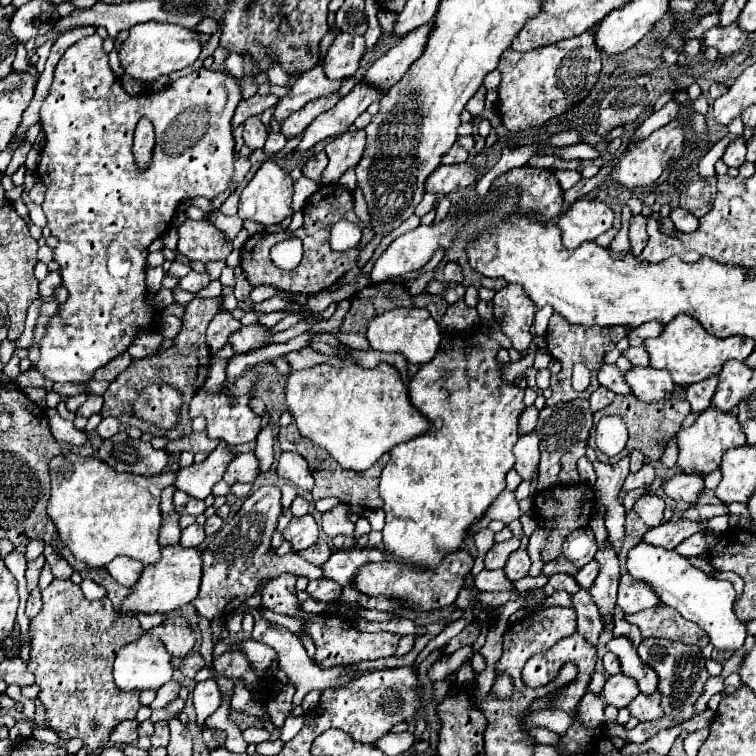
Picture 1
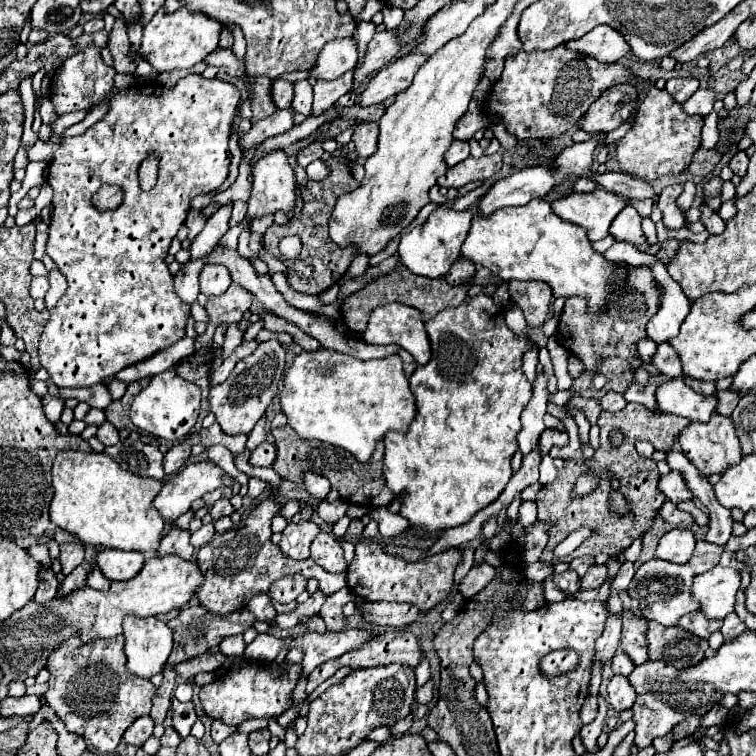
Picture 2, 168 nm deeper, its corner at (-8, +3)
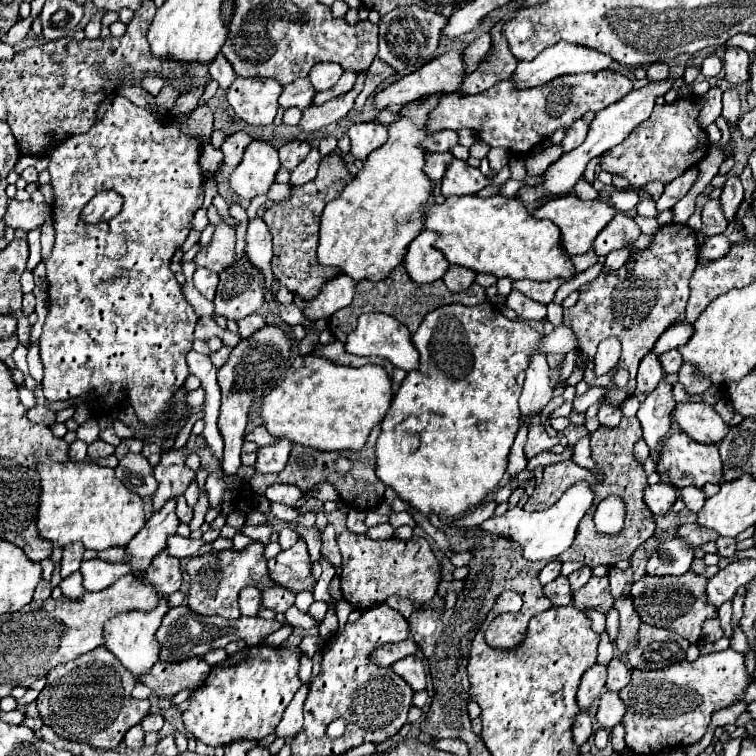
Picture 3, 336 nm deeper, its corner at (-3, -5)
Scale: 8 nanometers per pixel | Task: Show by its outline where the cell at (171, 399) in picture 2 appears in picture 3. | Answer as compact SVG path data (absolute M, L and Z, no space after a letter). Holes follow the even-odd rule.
M115 96L103 118L93 124L93 128L85 134L77 134L71 136L69 140L65 140L63 144L59 144L53 154L49 156L49 174L51 174L51 186L55 190L55 204L53 204L53 218L55 218L55 248L53 254L49 256L49 260L45 262L47 266L47 284L49 284L49 314L45 318L43 324L43 334L41 334L41 360L43 360L43 368L45 368L45 378L41 382L43 386L43 394L47 400L69 400L69 398L79 398L83 394L95 394L99 398L99 408L101 414L107 414L107 410L117 408L121 404L123 398L127 398L127 402L135 408L139 420L143 420L147 426L157 424L159 420L167 420L167 410L169 410L169 400L173 398L175 390L183 386L185 378L189 376L187 370L187 362L185 356L193 346L193 332L195 332L195 324L197 324L197 316L193 312L193 306L185 300L181 284L177 282L175 274L169 270L171 258L173 254L181 248L181 244L187 240L189 230L191 230L191 220L193 214L197 212L197 208L201 208L203 204L203 190L201 190L201 170L199 170L199 156L201 156L201 142L193 136L185 136L179 132L179 124L185 122L187 116L181 118L167 118L161 124L157 122L157 118L153 118L153 114L141 106L135 106L133 102L129 102L123 96ZM103 190L115 190L117 194L123 196L123 212L119 212L115 218L111 218L109 222L99 222L99 224L87 224L79 218L83 206L97 194Z

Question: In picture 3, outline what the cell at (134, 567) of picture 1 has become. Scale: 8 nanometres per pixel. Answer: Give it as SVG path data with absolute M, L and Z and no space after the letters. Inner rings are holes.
M83 560L81 562L81 576L83 576L83 588L87 592L97 592L107 588L109 584L117 582L121 576L129 574L129 564L125 562L117 562L117 564L109 564L103 560Z

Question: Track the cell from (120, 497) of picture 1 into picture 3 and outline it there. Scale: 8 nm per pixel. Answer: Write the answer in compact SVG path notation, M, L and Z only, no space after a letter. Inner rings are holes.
M39 460L37 472L41 480L41 498L37 510L37 530L49 542L67 546L83 542L89 550L105 550L125 546L145 524L143 500L129 492L111 468L95 462L53 462Z

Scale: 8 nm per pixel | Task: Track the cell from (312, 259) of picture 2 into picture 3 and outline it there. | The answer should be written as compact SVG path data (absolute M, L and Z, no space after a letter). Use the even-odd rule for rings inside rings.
M339 154L325 156L319 164L315 180L301 186L291 186L291 196L287 200L275 202L271 208L265 210L263 220L273 236L273 274L277 276L281 286L285 286L295 296L301 296L303 300L317 298L321 286L339 274L337 268L321 266L317 262L319 218L325 204L329 200L335 200L351 180L353 176L345 168Z

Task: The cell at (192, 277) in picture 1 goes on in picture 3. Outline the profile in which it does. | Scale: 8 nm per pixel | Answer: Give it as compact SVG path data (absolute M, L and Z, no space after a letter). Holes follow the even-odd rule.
M197 268L197 270L195 270L193 284L195 284L195 288L197 288L207 300L213 300L217 282L219 282L219 276L217 276L215 272L211 272L211 270L207 270L207 268Z

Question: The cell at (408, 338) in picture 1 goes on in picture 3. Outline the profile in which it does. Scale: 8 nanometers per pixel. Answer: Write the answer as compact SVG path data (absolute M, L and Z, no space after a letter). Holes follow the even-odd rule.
M375 312L375 314L359 316L357 328L349 334L345 342L345 352L353 356L381 356L381 358L387 358L395 368L401 368L405 372L419 368L419 352L411 344L409 330L389 314Z

